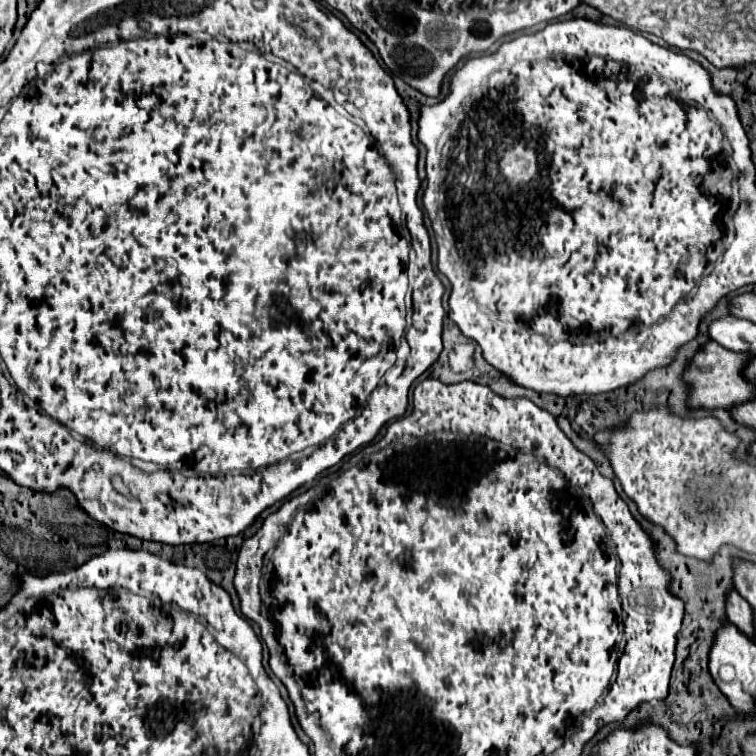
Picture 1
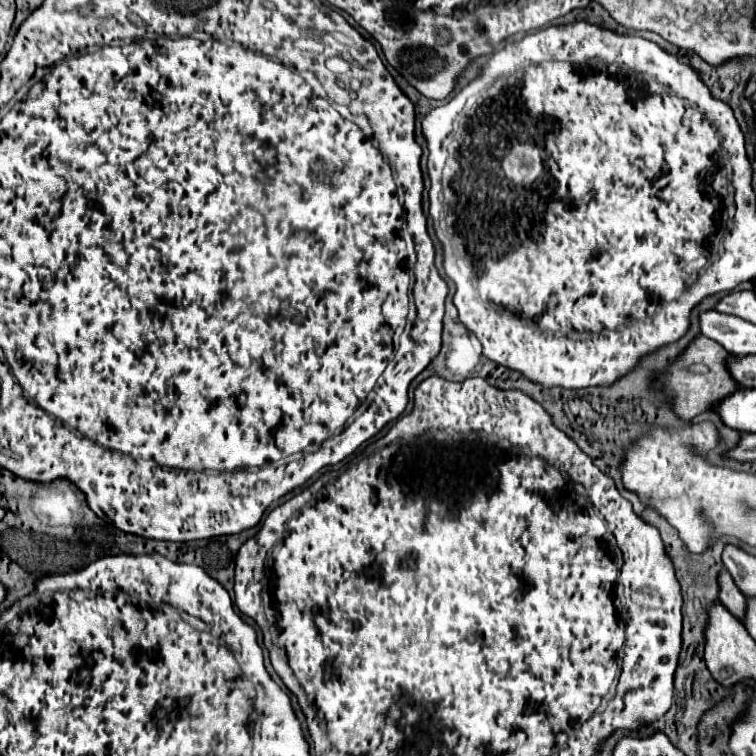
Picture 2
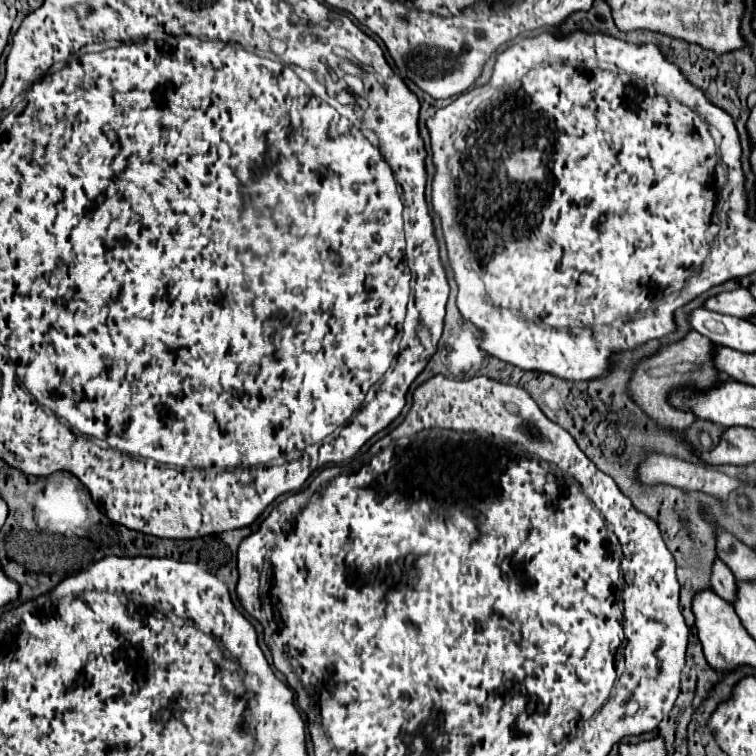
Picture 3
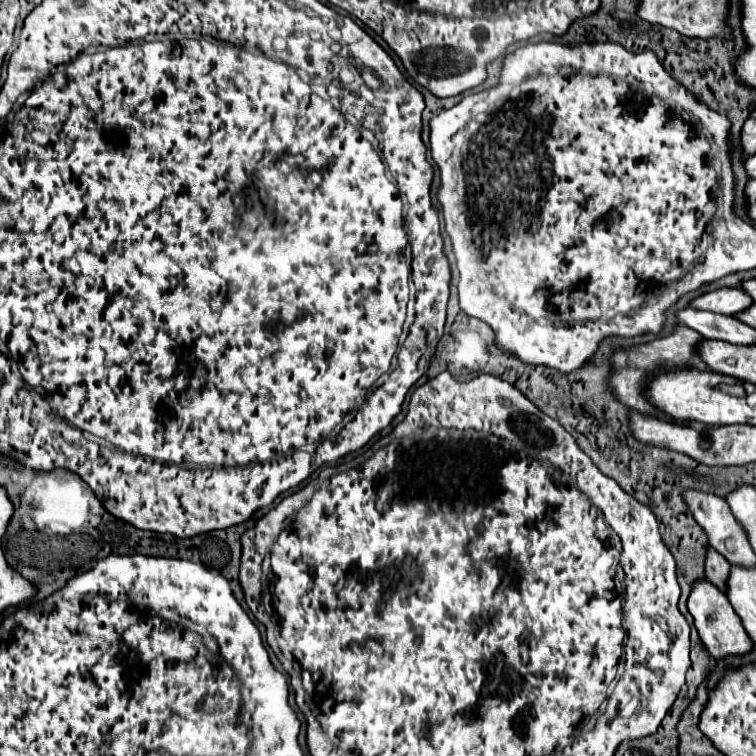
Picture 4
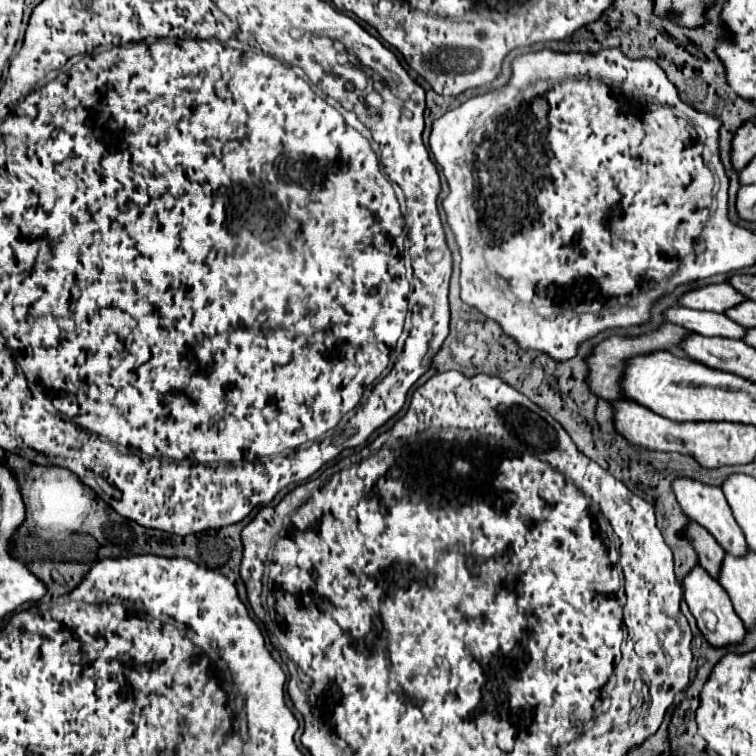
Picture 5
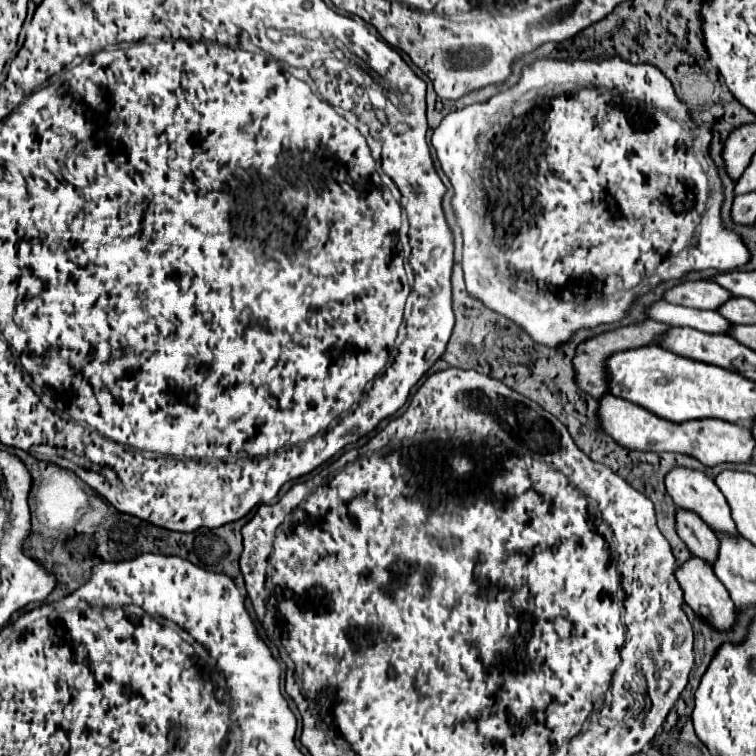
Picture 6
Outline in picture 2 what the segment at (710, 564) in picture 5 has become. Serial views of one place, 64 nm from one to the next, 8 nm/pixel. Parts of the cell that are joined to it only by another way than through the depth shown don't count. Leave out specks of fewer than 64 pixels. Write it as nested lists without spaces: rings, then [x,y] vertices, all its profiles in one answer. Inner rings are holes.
[[[728,570],[720,572],[720,602],[724,604],[724,608],[728,608],[728,612],[738,618],[740,622],[744,622],[744,608],[746,608],[746,598],[744,594],[736,588],[732,576],[728,574]]]

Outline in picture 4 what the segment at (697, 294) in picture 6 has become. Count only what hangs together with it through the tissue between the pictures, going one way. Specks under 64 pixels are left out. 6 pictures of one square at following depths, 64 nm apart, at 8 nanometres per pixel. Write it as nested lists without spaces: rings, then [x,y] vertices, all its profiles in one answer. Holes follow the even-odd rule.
[[[720,288],[698,296],[690,306],[698,310],[712,310],[718,314],[738,314],[752,306],[752,298],[742,288]]]

